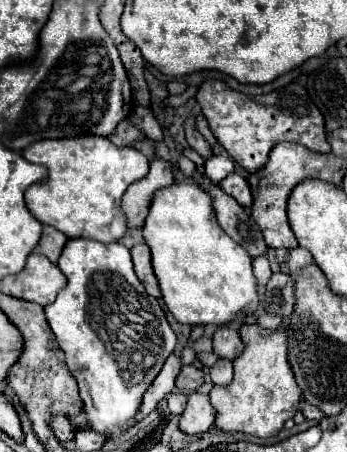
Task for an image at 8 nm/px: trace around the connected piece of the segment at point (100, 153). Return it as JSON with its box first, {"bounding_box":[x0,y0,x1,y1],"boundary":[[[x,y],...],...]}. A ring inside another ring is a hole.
{"bounding_box":[23,134,149,244],"boundary":[[[79,134],[73,138],[33,142],[23,150],[23,156],[49,170],[47,180],[29,186],[25,192],[27,208],[37,220],[57,228],[67,238],[91,238],[103,244],[117,242],[127,234],[121,196],[127,186],[149,174],[149,160],[137,148],[117,148],[107,136]]]}

